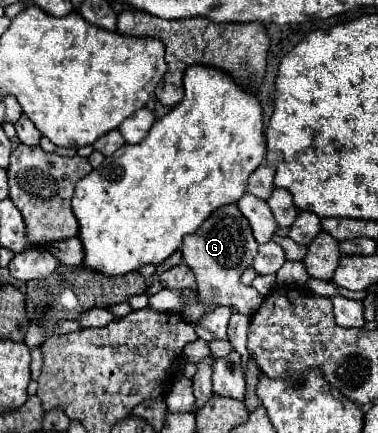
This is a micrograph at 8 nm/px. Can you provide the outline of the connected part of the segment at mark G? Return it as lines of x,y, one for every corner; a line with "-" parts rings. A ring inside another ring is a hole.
229,203
225,207
219,207
215,213
211,213
203,225
199,227
197,233
187,235
183,239
183,261
191,267
191,271
197,277
197,295
199,301
195,305
189,305
185,309
185,315
189,323
201,321
203,315
213,311
217,305
229,305
245,315
253,315
257,311
263,295
255,291
253,287
247,287
241,283
241,273
243,269
251,267
253,257
257,255
257,241
251,233
249,221
243,217
239,207
235,203

